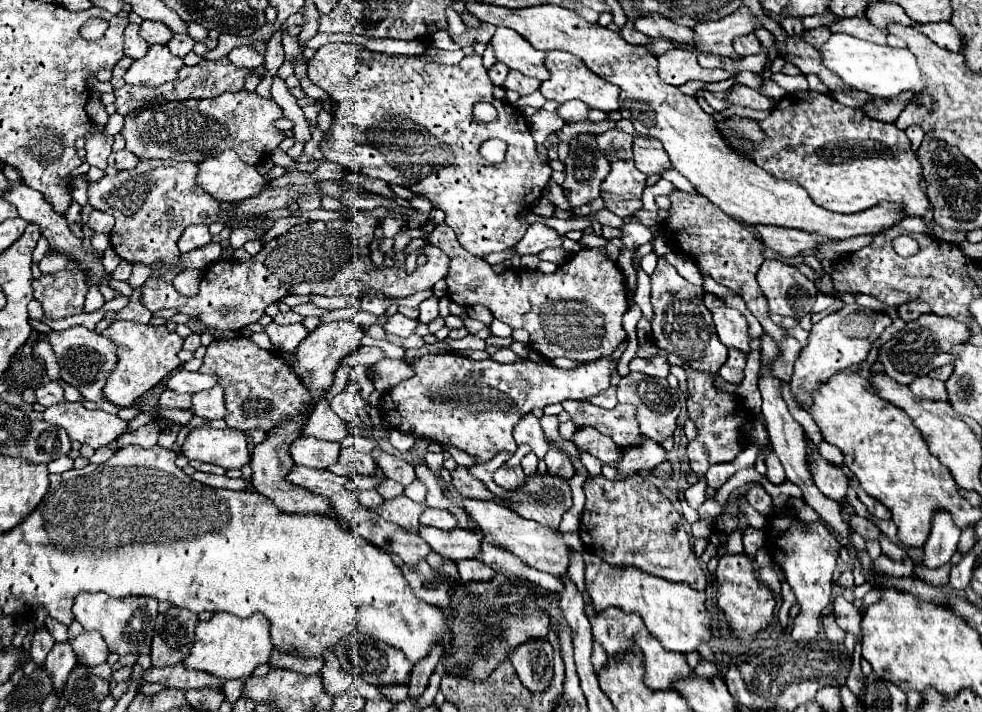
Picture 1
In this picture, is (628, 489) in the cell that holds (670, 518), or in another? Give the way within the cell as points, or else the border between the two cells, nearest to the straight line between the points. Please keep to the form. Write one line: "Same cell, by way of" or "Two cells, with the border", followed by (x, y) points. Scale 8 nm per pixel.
Same cell, by way of (670, 519), (640, 520)

